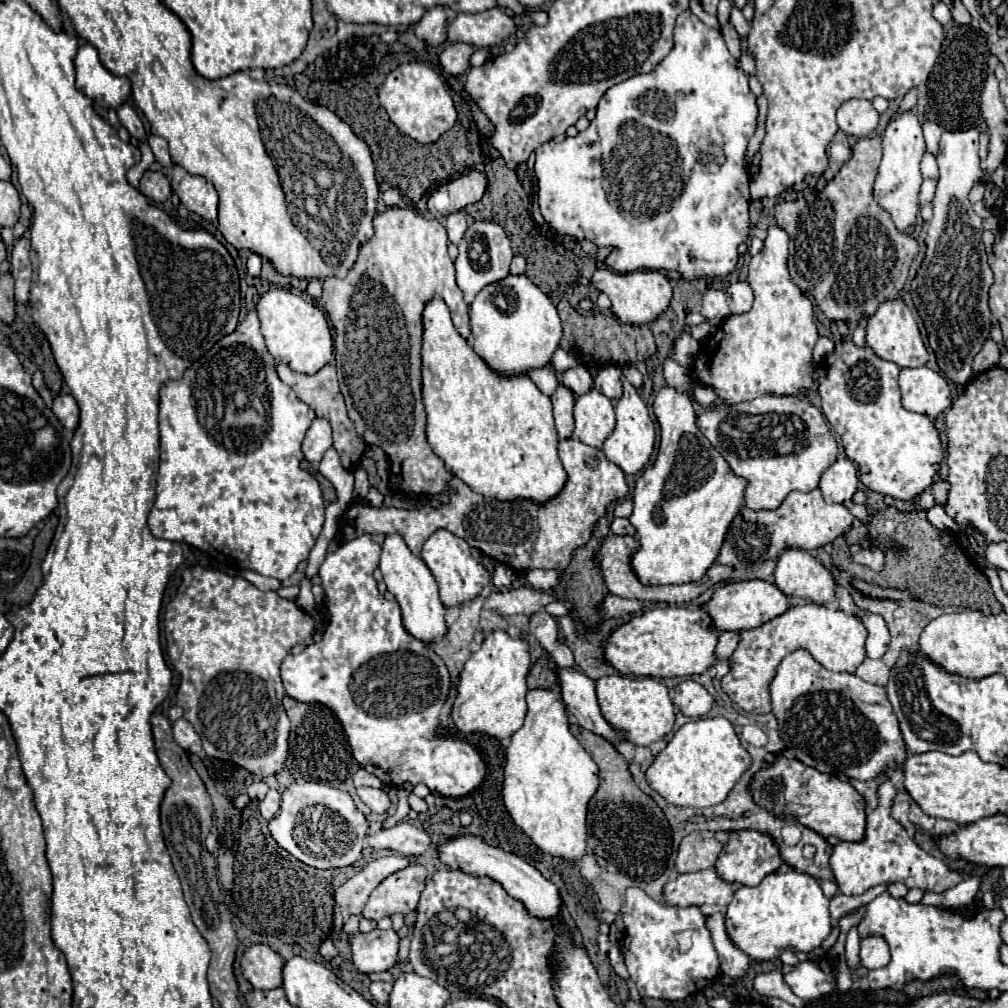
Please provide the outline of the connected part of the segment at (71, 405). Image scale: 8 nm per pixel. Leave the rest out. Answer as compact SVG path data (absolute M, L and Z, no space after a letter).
M58 394L58 396L54 398L52 412L54 412L56 418L62 422L66 436L72 438L72 434L74 434L74 430L76 430L76 426L78 426L78 420L80 420L80 408L78 408L76 400L74 400L70 394Z

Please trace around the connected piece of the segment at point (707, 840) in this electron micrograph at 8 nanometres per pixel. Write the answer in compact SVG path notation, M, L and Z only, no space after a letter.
M700 830L688 834L678 848L676 870L678 872L698 872L704 868L712 868L724 850L724 844L714 838L710 830Z

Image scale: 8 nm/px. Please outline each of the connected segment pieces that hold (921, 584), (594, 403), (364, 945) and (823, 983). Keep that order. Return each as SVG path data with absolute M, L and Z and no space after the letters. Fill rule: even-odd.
M900 512L900 530L892 538L892 546L886 548L886 566L882 572L874 572L868 566L856 564L848 552L844 534L832 542L832 548L834 566L868 584L910 590L922 602L936 606L960 606L980 610L984 614L998 614L1002 610L1002 604L996 602L992 594L986 574L982 574L978 566L968 560L952 532L938 530L928 522L926 512ZM894 546L902 546L902 550L894 550Z
M592 388L590 392L576 398L574 420L574 436L588 446L602 448L604 438L612 432L612 426L616 422L612 400L596 388Z
M374 928L368 934L356 932L350 936L352 962L358 972L384 972L398 964L400 936L396 930Z
M828 958L806 960L792 966L784 980L798 998L812 1002L836 990L836 968Z

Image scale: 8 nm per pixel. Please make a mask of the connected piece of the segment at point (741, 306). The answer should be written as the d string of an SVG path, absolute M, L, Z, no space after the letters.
M748 282L730 284L728 294L730 294L730 310L732 310L732 314L744 314L744 312L748 312L752 308L754 296L752 296L752 288L750 288Z

